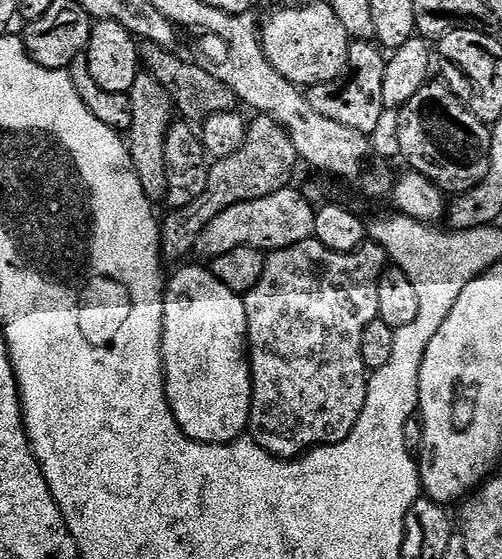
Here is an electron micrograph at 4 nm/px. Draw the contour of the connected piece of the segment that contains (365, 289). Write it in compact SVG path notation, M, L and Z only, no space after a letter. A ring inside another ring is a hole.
M315 237L265 258L262 281L243 296L252 365L252 412L247 430L251 442L292 461L314 447L328 447L350 437L368 396L370 372L362 361L362 333L366 333L366 325L380 318L378 281L389 265L388 255L374 242L344 254L328 249Z

